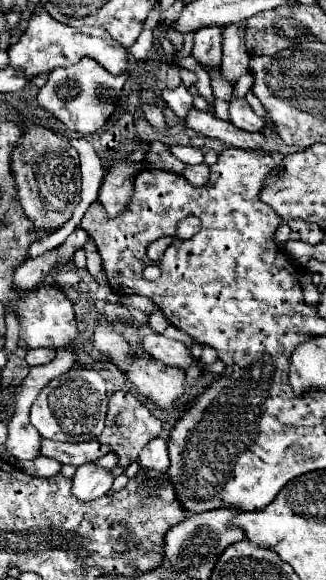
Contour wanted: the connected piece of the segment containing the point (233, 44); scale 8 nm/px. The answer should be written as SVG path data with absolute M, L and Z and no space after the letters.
M237 22L235 26L223 28L223 58L221 58L221 74L231 82L249 72L249 56L245 52L243 30L247 22Z

